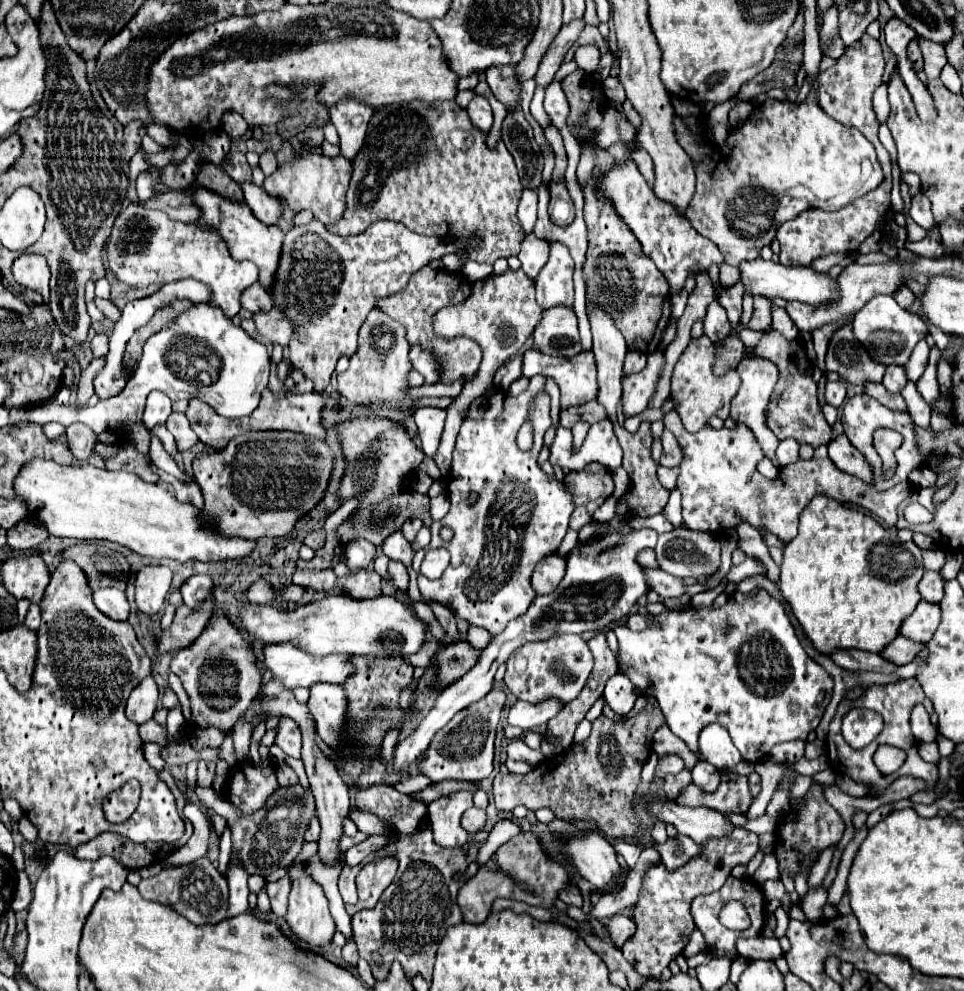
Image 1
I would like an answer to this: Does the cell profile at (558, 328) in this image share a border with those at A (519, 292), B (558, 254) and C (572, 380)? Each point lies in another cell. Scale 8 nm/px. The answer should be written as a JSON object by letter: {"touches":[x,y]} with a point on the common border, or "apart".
{"A":{"touches":[537,322]},"B":{"touches":[557,305]},"C":{"touches":[556,355]}}

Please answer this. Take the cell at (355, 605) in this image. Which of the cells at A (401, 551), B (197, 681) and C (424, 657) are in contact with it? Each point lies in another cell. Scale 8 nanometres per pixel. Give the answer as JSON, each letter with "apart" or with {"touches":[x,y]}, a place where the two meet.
{"A":"apart","B":{"touches":[244,632]},"C":{"touches":[417,650]}}

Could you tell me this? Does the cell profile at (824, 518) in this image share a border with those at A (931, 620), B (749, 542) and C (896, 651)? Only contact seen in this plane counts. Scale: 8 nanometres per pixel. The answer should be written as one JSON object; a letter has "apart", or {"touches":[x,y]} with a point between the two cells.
{"A":{"touches":[906,617]},"B":{"touches":[780,574]},"C":{"touches":[889,643]}}

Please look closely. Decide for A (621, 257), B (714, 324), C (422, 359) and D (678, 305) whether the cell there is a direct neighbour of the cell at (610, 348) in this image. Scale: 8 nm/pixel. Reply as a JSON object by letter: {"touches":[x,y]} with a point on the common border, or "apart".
{"A":{"touches":[614,323]},"B":"apart","C":"apart","D":"apart"}

